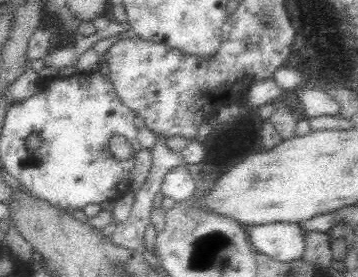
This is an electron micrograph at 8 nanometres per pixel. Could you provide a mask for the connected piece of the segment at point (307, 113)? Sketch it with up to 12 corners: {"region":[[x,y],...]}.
{"region":[[299,85],[290,92],[302,117],[338,116],[339,102],[322,89]]}

